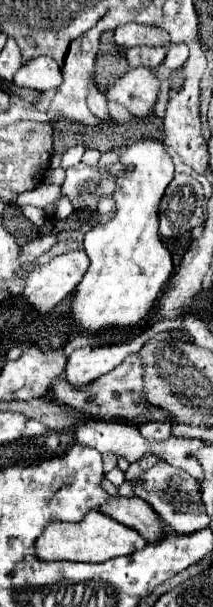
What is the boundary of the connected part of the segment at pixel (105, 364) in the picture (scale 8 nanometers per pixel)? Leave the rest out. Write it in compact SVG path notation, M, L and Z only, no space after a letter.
M182 318L172 321L168 320L156 323L148 328L137 338L133 339L131 344L121 344L121 346L83 346L83 348L77 348L67 358L65 376L75 386L89 384L91 380L111 372L117 364L121 364L125 360L127 354L139 352L142 346L157 334L180 329L182 325Z

